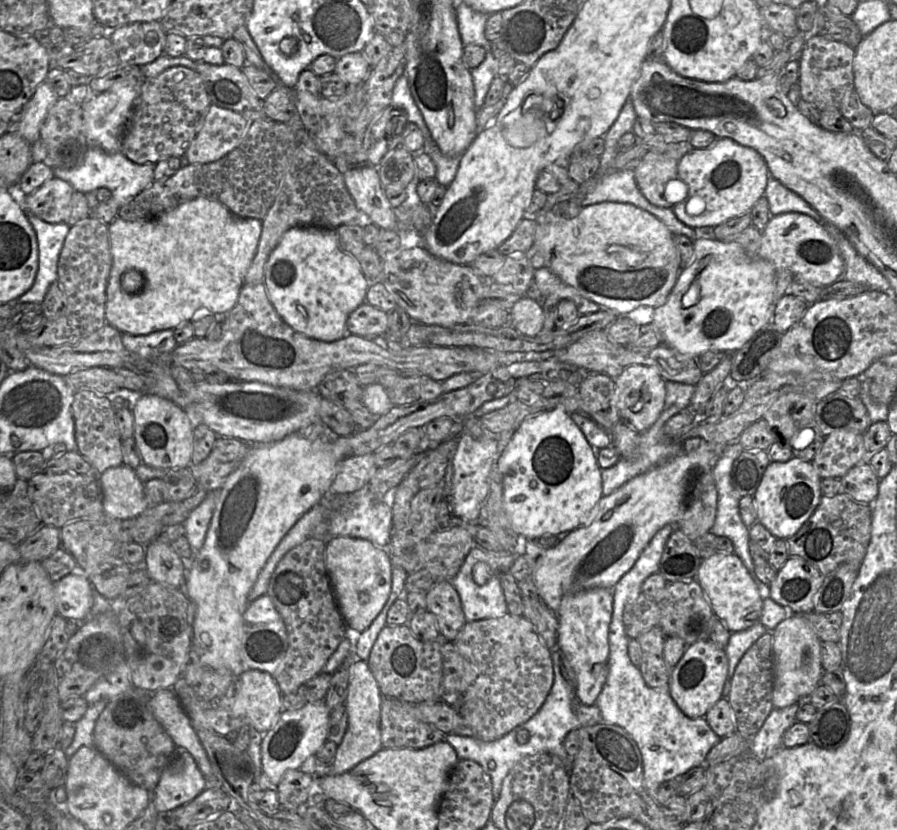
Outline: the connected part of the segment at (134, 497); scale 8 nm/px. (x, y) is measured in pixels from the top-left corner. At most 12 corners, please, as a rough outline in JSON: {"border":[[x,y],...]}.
{"border":[[122,464],[97,476],[105,514],[129,520],[150,507]]}

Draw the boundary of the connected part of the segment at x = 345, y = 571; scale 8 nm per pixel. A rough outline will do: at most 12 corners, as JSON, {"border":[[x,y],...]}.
{"border":[[337,536],[326,569],[348,631],[362,633],[391,593],[388,552]]}

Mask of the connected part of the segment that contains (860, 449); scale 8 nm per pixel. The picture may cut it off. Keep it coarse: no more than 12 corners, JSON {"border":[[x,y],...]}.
{"border":[[863,434],[826,436],[811,463],[841,479],[867,458]]}

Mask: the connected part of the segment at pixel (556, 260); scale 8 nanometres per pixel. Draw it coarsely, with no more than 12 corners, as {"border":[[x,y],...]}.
{"border":[[602,202],[533,250],[620,316],[662,306],[680,256],[658,218]]}

